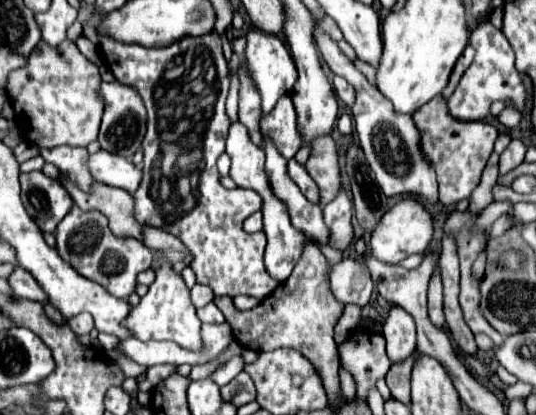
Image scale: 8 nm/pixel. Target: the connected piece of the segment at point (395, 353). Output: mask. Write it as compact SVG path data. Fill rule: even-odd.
M394 306L384 322L382 336L386 338L386 350L392 364L400 364L416 350L416 326L408 312Z

